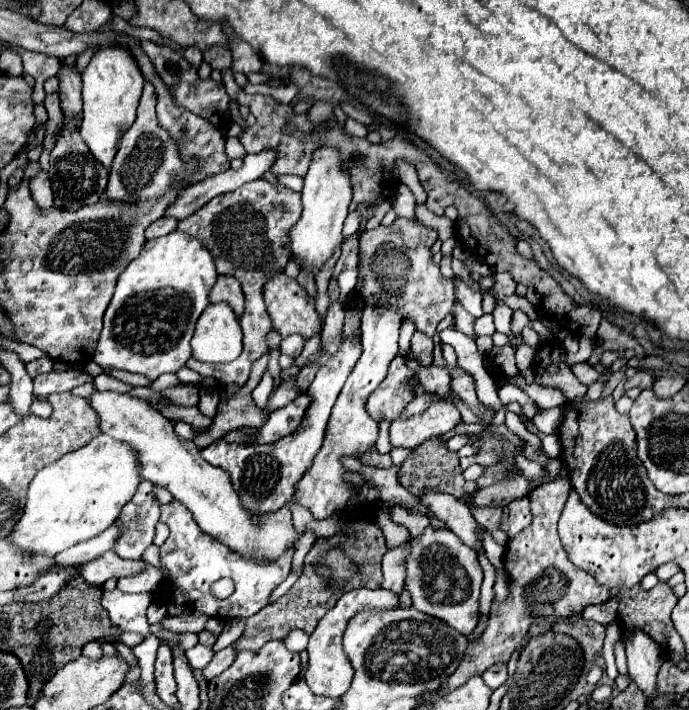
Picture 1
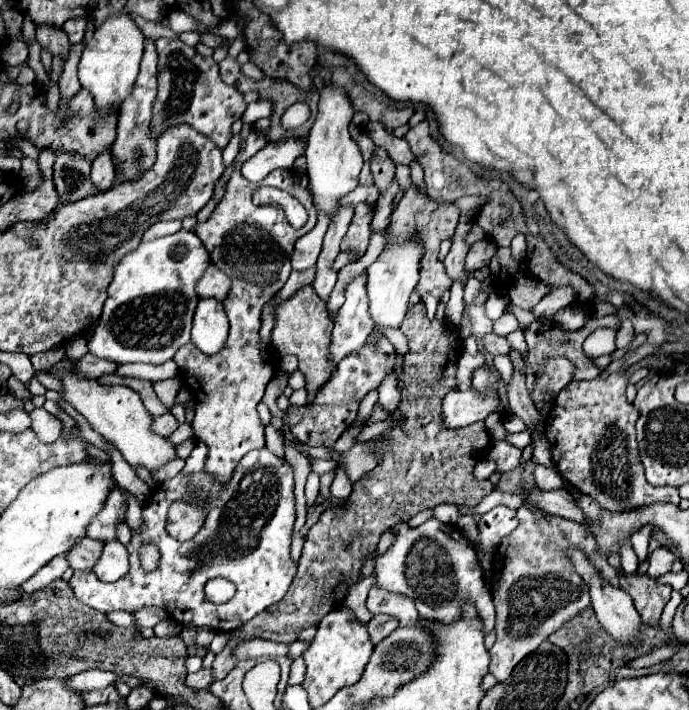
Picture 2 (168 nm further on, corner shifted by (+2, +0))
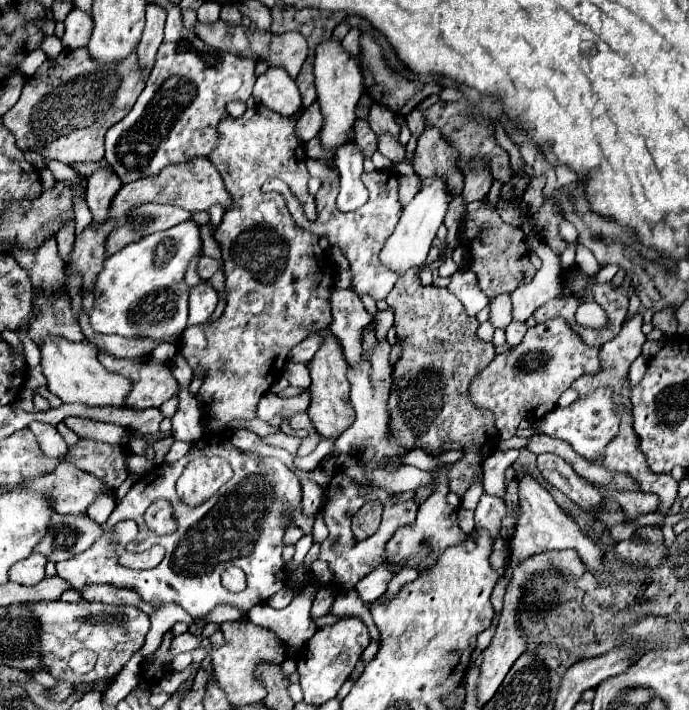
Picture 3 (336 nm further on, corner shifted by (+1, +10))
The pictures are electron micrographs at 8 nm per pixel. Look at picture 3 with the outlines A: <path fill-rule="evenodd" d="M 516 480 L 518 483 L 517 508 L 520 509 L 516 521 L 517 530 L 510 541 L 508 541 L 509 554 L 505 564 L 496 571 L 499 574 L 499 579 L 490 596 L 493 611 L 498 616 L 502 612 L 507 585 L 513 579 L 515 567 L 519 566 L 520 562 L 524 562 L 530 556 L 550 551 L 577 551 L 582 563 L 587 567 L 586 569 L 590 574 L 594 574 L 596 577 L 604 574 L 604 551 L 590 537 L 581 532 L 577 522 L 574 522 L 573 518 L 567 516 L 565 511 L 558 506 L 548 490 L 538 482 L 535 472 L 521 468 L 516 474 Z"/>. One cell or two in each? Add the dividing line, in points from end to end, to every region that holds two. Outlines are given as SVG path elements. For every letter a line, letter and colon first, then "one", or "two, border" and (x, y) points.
A: one

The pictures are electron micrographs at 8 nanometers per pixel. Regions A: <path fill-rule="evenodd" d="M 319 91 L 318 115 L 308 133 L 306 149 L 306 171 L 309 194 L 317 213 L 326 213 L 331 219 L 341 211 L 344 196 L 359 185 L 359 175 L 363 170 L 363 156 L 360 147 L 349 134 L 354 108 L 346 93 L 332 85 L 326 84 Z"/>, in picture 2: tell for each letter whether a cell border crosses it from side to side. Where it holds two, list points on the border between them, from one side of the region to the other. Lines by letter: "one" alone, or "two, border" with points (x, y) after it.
A: one

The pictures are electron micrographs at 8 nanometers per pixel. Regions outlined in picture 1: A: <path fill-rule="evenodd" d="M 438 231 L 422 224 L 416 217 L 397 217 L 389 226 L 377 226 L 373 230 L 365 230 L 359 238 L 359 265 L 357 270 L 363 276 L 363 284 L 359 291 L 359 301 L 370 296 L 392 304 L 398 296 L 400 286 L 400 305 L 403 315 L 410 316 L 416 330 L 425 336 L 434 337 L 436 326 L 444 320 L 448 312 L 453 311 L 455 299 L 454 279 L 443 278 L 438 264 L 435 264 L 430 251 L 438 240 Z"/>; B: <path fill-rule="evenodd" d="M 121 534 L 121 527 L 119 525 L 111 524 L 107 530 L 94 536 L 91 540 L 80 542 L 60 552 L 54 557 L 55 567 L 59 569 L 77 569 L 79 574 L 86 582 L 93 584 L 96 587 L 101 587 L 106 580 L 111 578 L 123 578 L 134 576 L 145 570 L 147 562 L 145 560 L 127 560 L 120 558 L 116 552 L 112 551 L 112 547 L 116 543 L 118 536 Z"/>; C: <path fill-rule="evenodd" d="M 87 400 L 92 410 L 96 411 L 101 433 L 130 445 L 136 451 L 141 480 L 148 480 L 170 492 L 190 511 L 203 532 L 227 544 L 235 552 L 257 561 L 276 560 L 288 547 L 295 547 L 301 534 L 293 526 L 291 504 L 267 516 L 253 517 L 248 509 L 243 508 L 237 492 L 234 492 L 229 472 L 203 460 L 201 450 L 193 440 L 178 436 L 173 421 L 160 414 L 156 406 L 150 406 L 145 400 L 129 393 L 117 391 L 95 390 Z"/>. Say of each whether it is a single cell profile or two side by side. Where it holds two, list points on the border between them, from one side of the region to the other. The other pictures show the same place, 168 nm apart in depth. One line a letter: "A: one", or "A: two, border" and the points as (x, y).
A: one
B: two, border (111, 551), (104, 551), (94, 559), (83, 563), (77, 569)
C: one

